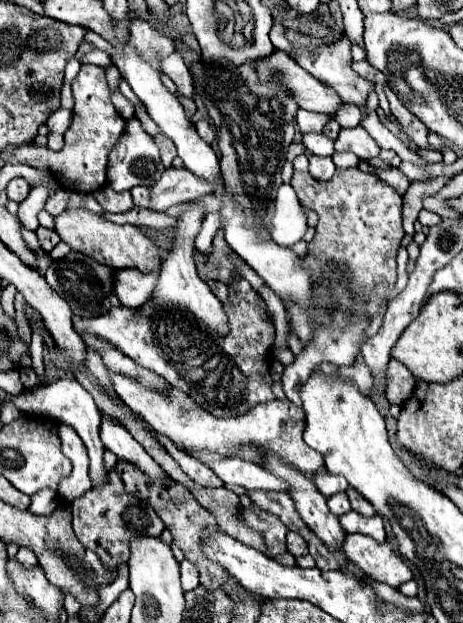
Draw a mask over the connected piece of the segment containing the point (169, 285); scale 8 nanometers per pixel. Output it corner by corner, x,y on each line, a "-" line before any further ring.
195,202
195,206
191,206
189,210
185,210
185,212
181,212
177,216
173,246
171,246
167,258
163,260
159,282
157,282
157,286
153,290
153,296
151,296
151,300
147,304
175,304
175,306
183,306
183,308
191,310
191,314
195,318
201,318
201,322
205,322
215,334
227,336
229,334
229,320
227,320
227,314
223,310
223,304
217,300
217,296
211,292
211,288
197,276
195,262
193,262
195,238
201,232
203,216
205,216
205,210
203,210
201,202

